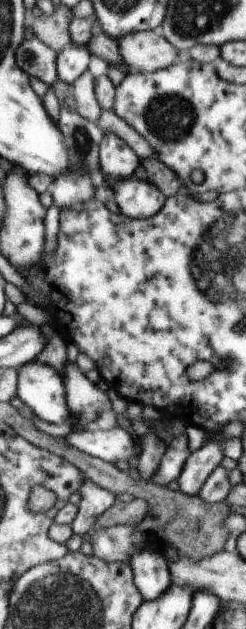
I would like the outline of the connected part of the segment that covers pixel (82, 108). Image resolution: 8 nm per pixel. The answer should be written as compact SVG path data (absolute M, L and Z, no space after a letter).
M85 71L72 86L72 94L75 97L77 112L83 118L98 122L103 112L96 93L96 78L89 71Z

